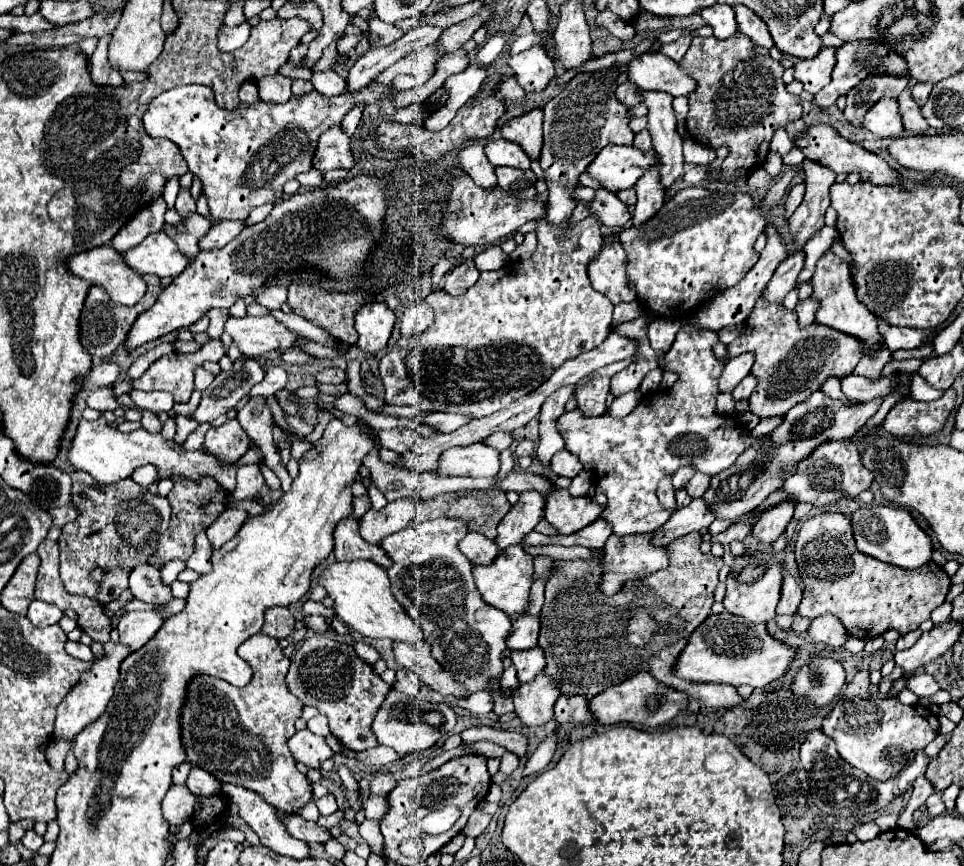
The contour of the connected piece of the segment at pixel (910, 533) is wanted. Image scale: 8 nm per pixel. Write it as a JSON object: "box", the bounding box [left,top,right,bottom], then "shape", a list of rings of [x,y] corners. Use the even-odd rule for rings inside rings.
{"box":[849,506,931,568],"shape":[[[861,506],[849,514],[857,548],[871,558],[877,558],[899,568],[919,568],[931,560],[931,540],[917,526],[913,516],[899,506]]]}

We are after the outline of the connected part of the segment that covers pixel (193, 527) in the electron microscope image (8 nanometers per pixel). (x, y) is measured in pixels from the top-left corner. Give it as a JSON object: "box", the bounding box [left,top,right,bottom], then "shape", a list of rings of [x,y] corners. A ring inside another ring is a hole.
{"box":[147,478,227,568],"shape":[[[203,478],[201,482],[191,480],[179,480],[173,484],[171,492],[167,494],[167,500],[171,504],[171,522],[165,532],[159,536],[159,544],[151,558],[147,560],[155,568],[163,568],[171,560],[187,560],[195,550],[195,536],[209,528],[219,514],[227,508],[227,490],[215,482],[213,478]]]}

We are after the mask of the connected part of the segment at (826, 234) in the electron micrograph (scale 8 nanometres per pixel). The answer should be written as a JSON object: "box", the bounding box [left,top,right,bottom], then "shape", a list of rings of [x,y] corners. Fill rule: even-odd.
{"box":[799,226,837,282],"shape":[[[823,226],[821,230],[817,230],[817,232],[807,240],[807,244],[803,246],[803,248],[805,248],[805,254],[807,254],[807,264],[805,264],[805,268],[803,268],[801,276],[799,276],[799,282],[807,282],[807,280],[813,276],[813,272],[815,272],[815,262],[819,260],[819,256],[821,256],[823,252],[827,252],[827,250],[831,248],[831,242],[833,242],[835,234],[837,234],[835,228]]]}

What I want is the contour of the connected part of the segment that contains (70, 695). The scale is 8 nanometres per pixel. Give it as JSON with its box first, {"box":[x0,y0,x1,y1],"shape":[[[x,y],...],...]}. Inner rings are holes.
{"box":[53,642,131,742],"shape":[[[107,642],[103,646],[103,658],[95,658],[91,672],[83,672],[83,678],[79,678],[79,684],[75,684],[75,688],[71,688],[71,692],[67,692],[67,696],[61,700],[61,704],[57,708],[57,722],[55,722],[55,732],[53,732],[55,738],[71,742],[87,724],[91,724],[105,712],[105,706],[111,700],[113,688],[119,680],[119,664],[129,654],[131,654],[131,650],[125,648],[123,644]]]}

